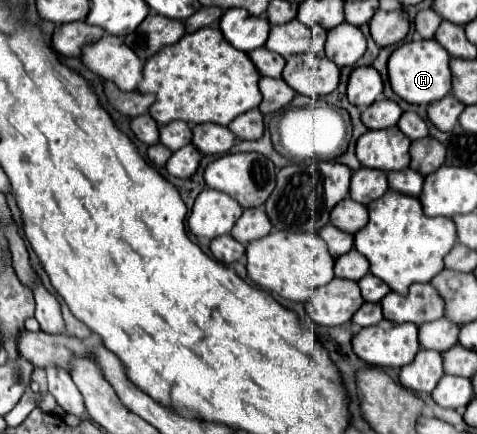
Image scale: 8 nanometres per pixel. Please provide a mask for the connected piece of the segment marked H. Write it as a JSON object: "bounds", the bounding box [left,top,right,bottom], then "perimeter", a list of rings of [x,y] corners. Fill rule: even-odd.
{"bounds":[388,40,452,104],"perimeter":[[[414,40],[398,46],[388,60],[388,76],[392,90],[410,104],[430,104],[442,100],[452,90],[452,74],[448,68],[450,56],[436,40]]]}

